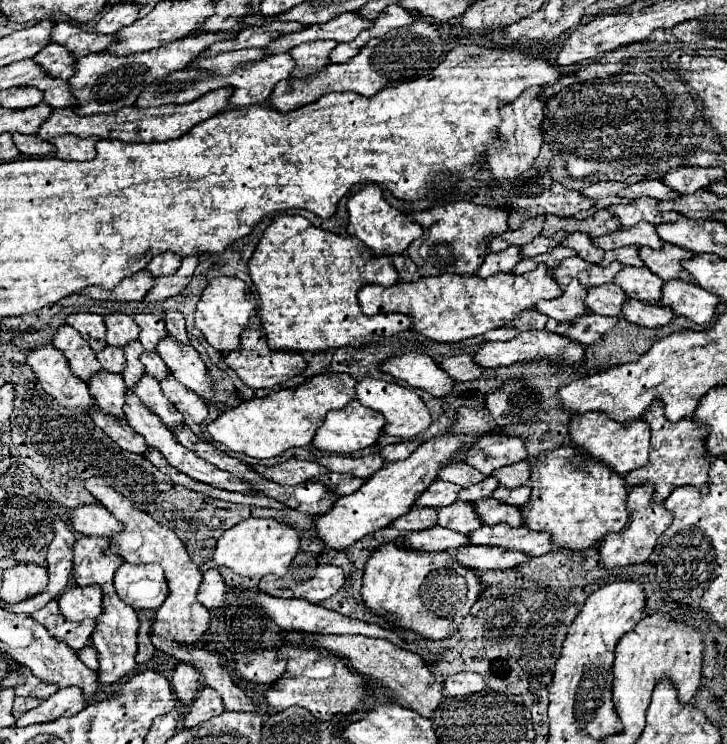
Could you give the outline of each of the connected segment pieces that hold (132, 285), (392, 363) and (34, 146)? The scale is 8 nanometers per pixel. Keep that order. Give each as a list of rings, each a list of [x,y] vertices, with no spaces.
[[[146,269],[138,271],[132,277],[122,279],[122,283],[114,287],[112,299],[114,301],[142,301],[146,293],[152,289],[152,285],[154,285],[154,275],[150,275]]]
[[[404,353],[388,357],[380,365],[380,371],[392,375],[394,379],[402,379],[412,387],[424,389],[434,397],[444,397],[454,385],[454,381],[426,353]]]
[[[14,133],[14,145],[18,147],[18,151],[22,155],[28,157],[44,157],[44,155],[52,155],[54,153],[54,145],[50,141],[38,139],[36,135],[22,135],[22,133]]]

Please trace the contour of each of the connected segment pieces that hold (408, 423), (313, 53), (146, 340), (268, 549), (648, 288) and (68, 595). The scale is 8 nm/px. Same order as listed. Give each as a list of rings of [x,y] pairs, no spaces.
[[[366,377],[356,385],[356,401],[360,401],[362,405],[384,415],[384,419],[386,419],[384,433],[388,433],[388,435],[410,439],[410,437],[424,433],[430,427],[430,411],[424,405],[424,401],[414,391],[400,387],[396,383],[386,383],[386,381],[380,381],[380,379]]]
[[[310,41],[294,47],[294,51],[290,51],[296,63],[292,69],[292,77],[308,77],[310,73],[326,67],[330,63],[328,55],[336,45],[338,43],[334,41]]]
[[[150,313],[134,315],[134,321],[136,321],[136,325],[140,327],[138,341],[142,343],[142,347],[144,347],[146,351],[156,351],[158,341],[166,337],[164,321],[162,321],[158,315],[150,315]]]
[[[246,519],[232,529],[224,531],[214,551],[214,563],[230,567],[238,575],[264,577],[264,575],[286,575],[290,561],[300,551],[300,531],[288,527],[276,519]]]
[[[622,267],[618,275],[614,277],[614,283],[622,287],[622,291],[628,297],[636,297],[646,303],[654,303],[658,301],[664,281],[658,279],[658,275],[650,273],[648,267]]]
[[[98,585],[72,587],[58,599],[60,611],[70,621],[96,619],[102,613],[102,589]]]

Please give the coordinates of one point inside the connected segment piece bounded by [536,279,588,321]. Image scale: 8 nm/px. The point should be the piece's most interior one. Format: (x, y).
(570, 304)

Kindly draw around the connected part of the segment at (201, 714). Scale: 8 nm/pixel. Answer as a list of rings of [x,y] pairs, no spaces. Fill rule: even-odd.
[[[204,687],[198,699],[190,705],[188,715],[184,717],[184,727],[196,727],[198,723],[204,723],[220,713],[224,713],[224,703],[220,693],[210,687]]]

